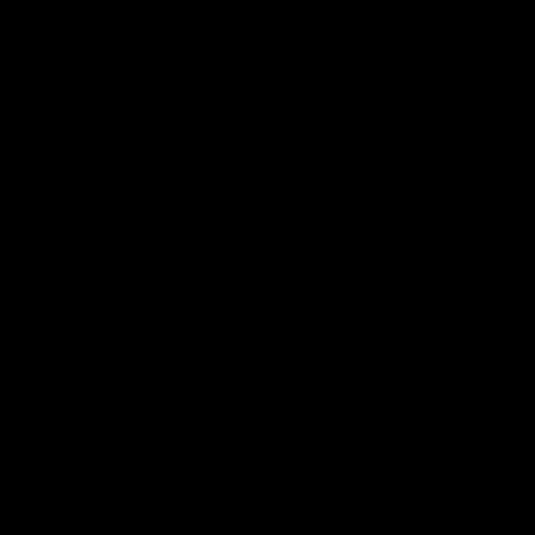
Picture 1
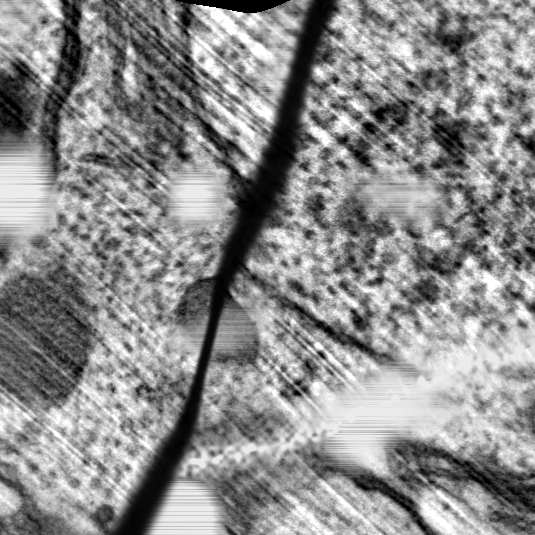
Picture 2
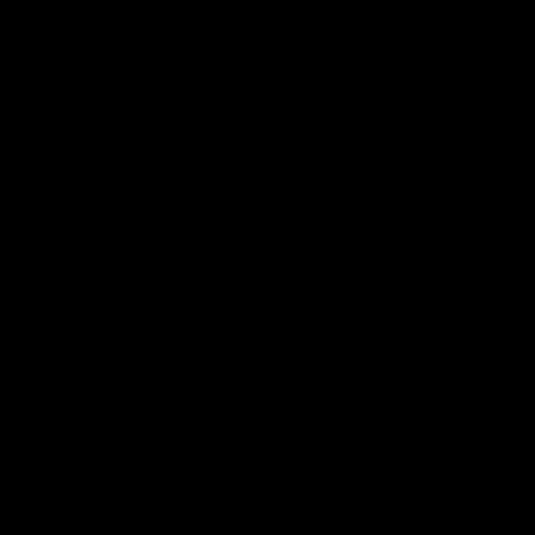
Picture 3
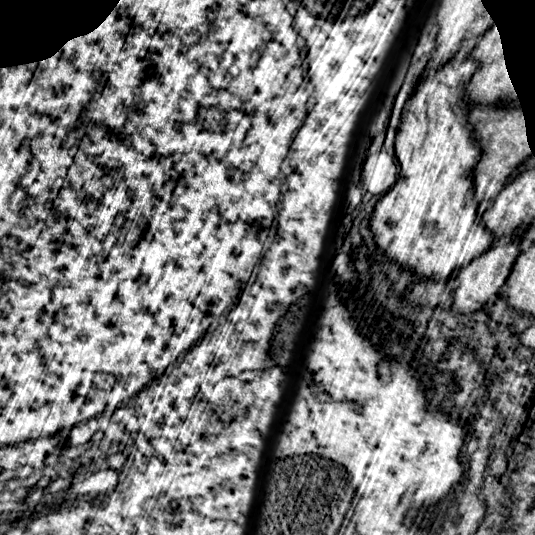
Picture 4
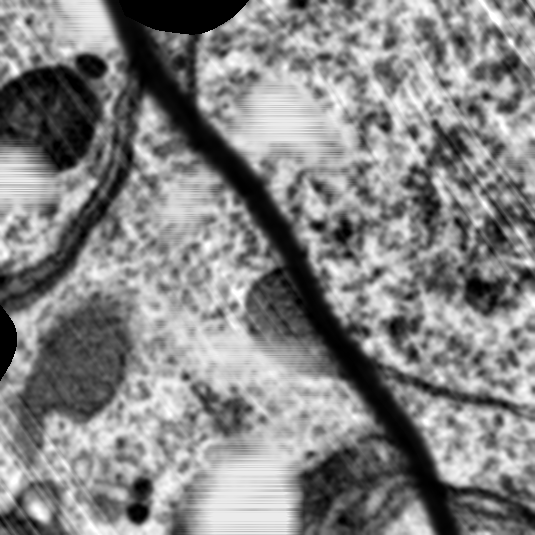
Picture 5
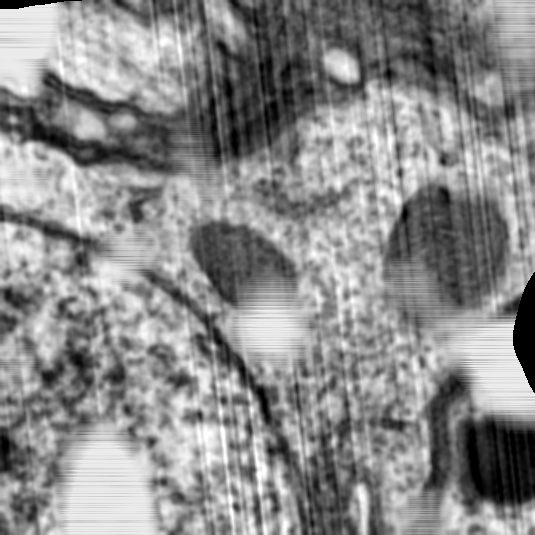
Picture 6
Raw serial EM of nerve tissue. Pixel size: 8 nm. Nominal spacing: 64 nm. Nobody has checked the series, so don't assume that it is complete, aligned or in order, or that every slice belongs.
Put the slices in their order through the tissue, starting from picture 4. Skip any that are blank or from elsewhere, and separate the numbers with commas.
4, 6, 2, 5

